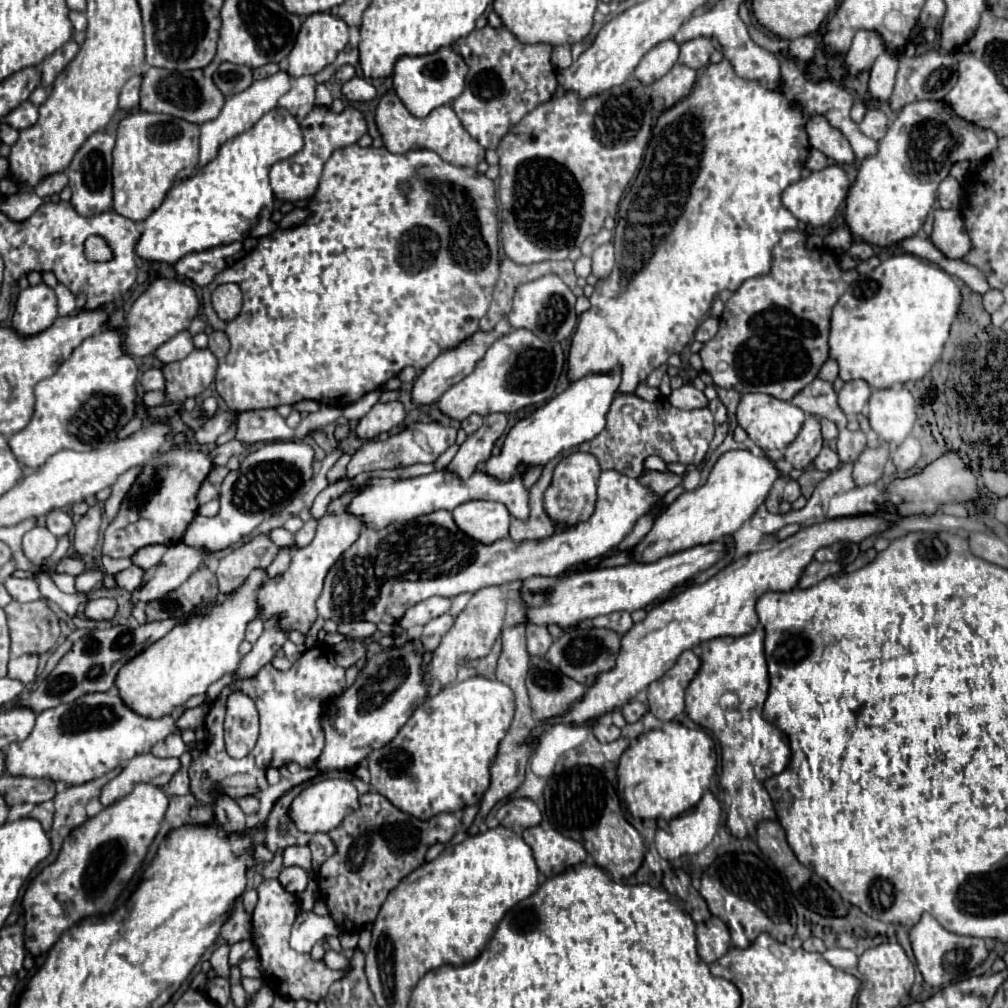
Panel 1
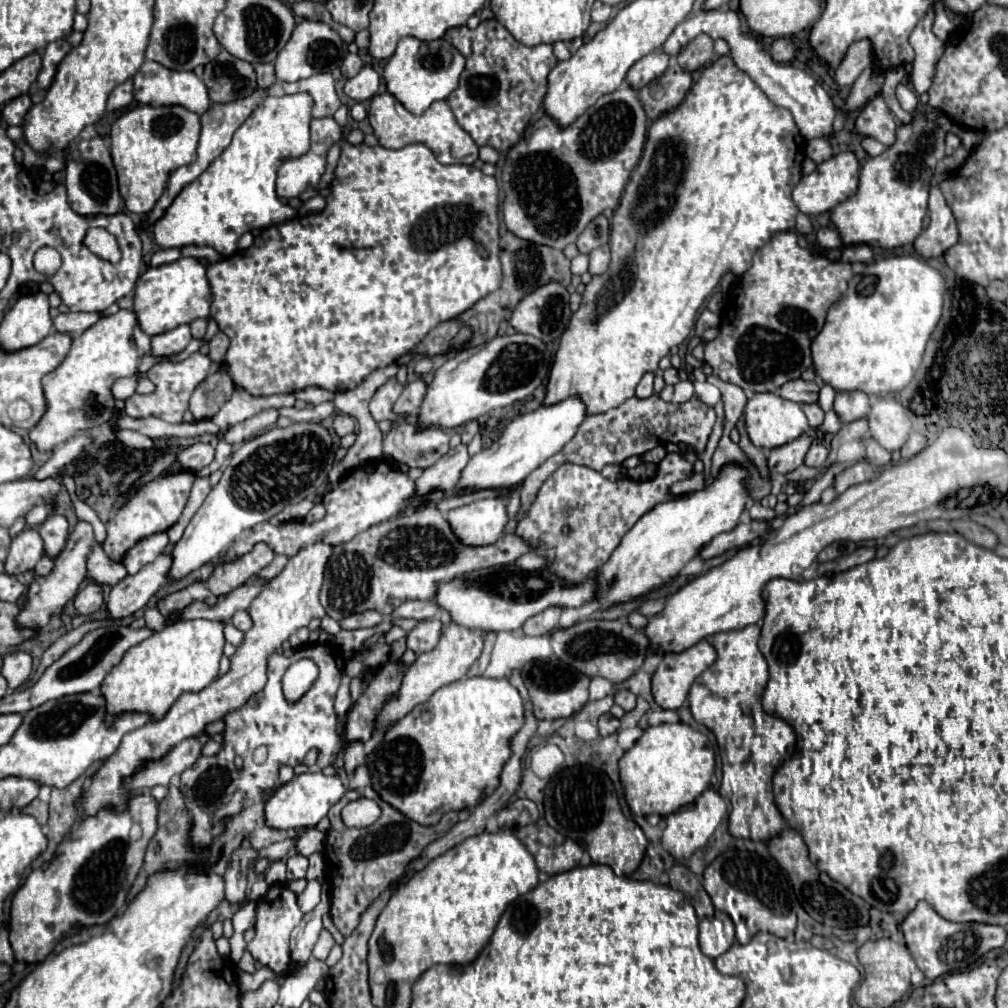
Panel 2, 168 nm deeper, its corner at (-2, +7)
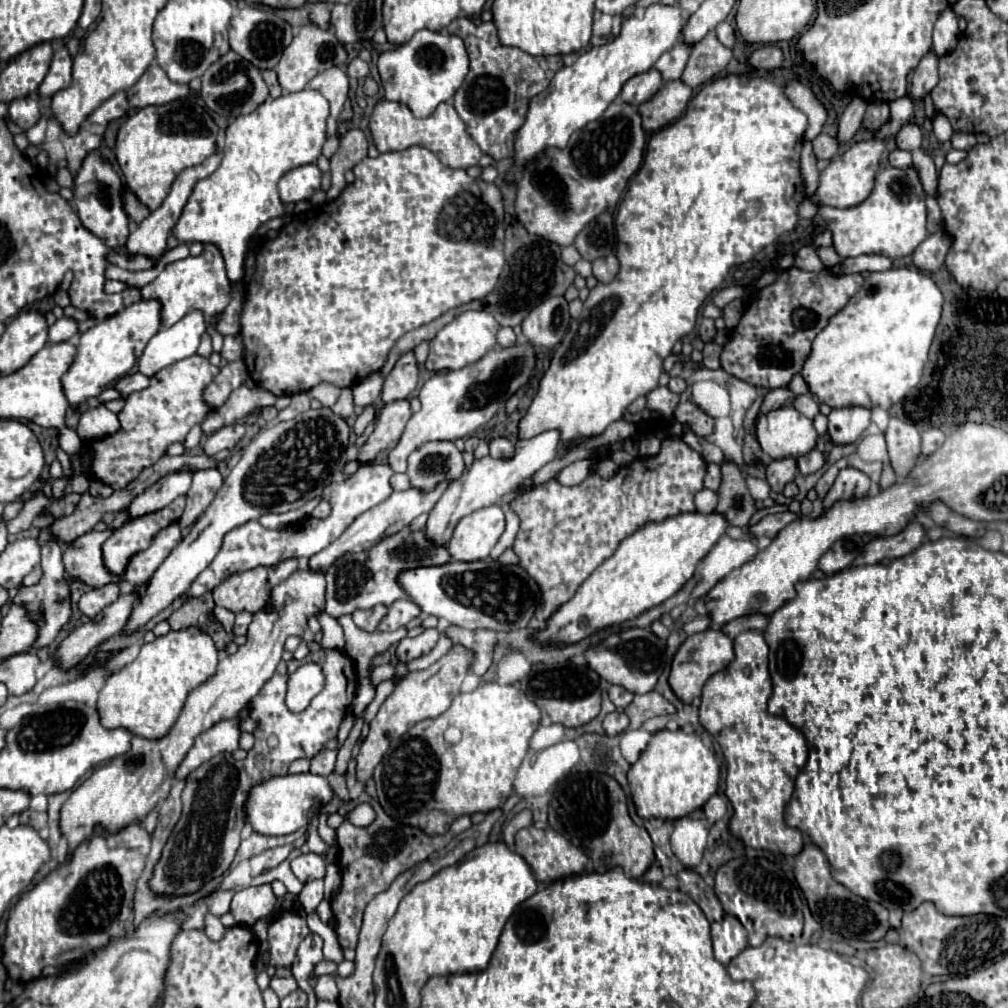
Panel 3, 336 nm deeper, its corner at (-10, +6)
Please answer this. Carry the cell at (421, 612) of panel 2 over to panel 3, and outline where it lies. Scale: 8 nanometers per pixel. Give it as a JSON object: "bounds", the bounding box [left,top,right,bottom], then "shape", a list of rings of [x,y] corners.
{"bounds":[377,601,421,631],"shape":[[[395,601],[395,605],[389,607],[389,613],[383,617],[383,621],[377,625],[377,631],[395,631],[401,625],[407,625],[411,619],[415,619],[421,613],[421,609],[411,601]]]}

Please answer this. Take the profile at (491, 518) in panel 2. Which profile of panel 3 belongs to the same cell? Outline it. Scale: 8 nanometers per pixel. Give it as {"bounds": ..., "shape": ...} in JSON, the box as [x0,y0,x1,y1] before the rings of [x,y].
{"bounds":[447,505,505,561],"shape":[[[499,505],[473,511],[457,523],[447,549],[457,561],[481,561],[489,555],[503,529],[505,513]]]}

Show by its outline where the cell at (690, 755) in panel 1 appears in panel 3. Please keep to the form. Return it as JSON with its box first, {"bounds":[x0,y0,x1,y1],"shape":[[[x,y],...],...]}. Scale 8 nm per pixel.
{"bounds":[627,729,720,819],"shape":[[[661,729],[653,733],[639,761],[631,765],[627,779],[639,817],[679,819],[701,809],[705,801],[717,793],[720,769],[713,749],[709,749],[697,735],[687,735],[681,729]]]}

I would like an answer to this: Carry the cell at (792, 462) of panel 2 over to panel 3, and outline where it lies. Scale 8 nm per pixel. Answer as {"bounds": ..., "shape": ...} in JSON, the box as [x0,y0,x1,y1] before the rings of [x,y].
{"bounds":[767,459,797,493],"shape":[[[779,459],[779,461],[771,461],[767,465],[767,483],[775,493],[781,493],[783,487],[793,481],[797,475],[797,463],[795,459]]]}

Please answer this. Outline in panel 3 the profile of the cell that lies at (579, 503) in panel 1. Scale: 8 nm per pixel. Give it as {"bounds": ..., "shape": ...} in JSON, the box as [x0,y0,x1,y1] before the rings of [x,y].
{"bounds":[509,437,707,621],"shape":[[[667,437],[661,441],[661,449],[657,455],[649,457],[649,467],[645,467],[645,461],[633,461],[627,467],[621,467],[611,479],[601,479],[599,475],[591,473],[583,483],[573,487],[563,487],[555,479],[535,487],[533,491],[515,497],[509,507],[517,513],[521,527],[513,543],[513,551],[519,557],[519,567],[527,571],[539,585],[543,593],[543,601],[539,603],[539,609],[535,609],[537,621],[547,621],[565,601],[569,601],[577,587],[607,559],[611,557],[619,543],[641,529],[645,523],[661,523],[667,517],[675,517],[679,513],[693,513],[695,503],[693,497],[697,491],[703,489],[703,477],[705,477],[707,463],[703,457],[691,449],[681,437]]]}

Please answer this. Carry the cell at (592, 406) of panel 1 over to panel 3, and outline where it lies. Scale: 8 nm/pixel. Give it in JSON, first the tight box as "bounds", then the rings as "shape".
{"bounds":[425,431,561,545],"shape":[[[545,431],[533,439],[517,441],[515,443],[515,455],[511,459],[493,459],[493,457],[475,459],[469,467],[465,467],[463,475],[447,487],[447,493],[443,493],[443,497],[435,503],[435,509],[431,509],[427,525],[425,525],[427,537],[431,537],[431,541],[435,541],[435,545],[447,545],[457,521],[463,515],[473,513],[475,509],[483,509],[487,505],[499,503],[499,499],[505,493],[513,491],[523,479],[531,477],[545,463],[555,459],[559,455],[559,443],[561,443],[559,431]]]}

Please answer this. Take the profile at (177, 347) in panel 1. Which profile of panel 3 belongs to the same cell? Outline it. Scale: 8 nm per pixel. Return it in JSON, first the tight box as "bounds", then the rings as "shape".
{"bounds":[139,311,207,377],"shape":[[[191,311],[175,325],[163,327],[147,343],[139,359],[139,371],[151,377],[163,367],[169,367],[181,359],[195,355],[199,347],[199,339],[205,333],[205,329],[207,329],[205,319],[203,313],[199,311]]]}

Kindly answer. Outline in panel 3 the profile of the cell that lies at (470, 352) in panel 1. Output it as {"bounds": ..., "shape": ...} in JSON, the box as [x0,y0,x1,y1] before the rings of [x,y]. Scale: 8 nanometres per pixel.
{"bounds":[355,399,411,465],"shape":[[[407,399],[383,405],[381,417],[379,417],[379,421],[375,425],[375,431],[359,447],[355,459],[363,461],[363,465],[373,463],[379,453],[393,447],[399,441],[409,417],[411,417],[411,409],[409,409]]]}

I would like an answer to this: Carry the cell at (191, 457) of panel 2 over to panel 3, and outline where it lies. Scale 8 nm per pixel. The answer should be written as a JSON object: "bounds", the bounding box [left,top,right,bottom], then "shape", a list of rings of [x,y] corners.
{"bounds":[127,471,193,519],"shape":[[[179,471],[151,485],[145,493],[135,497],[127,507],[129,519],[139,517],[139,513],[155,513],[155,509],[163,509],[163,505],[169,505],[175,497],[185,495],[191,487],[191,477],[193,471]]]}

